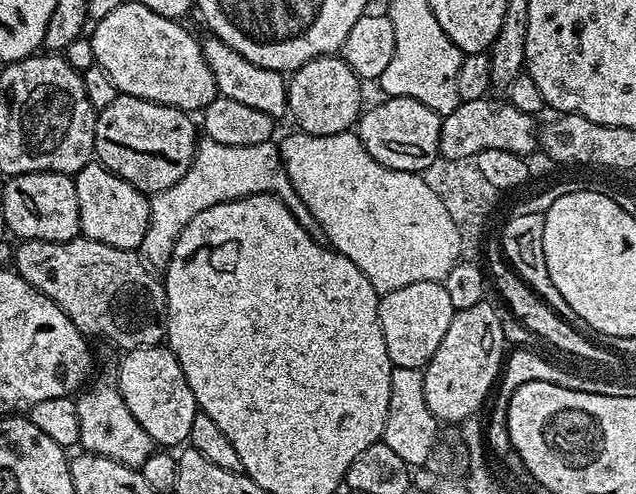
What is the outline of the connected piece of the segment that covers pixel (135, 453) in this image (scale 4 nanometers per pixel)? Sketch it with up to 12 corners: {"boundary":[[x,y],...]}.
{"boundary":[[116,379],[76,397],[80,447],[140,469],[153,439]]}

